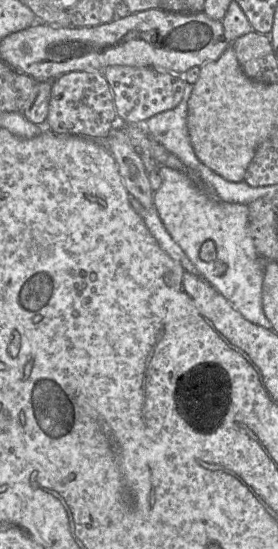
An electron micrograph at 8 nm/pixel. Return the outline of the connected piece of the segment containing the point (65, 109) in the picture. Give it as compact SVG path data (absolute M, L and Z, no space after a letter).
M72 71L52 81L49 111L44 128L55 133L108 138L118 126L111 88L101 71Z

